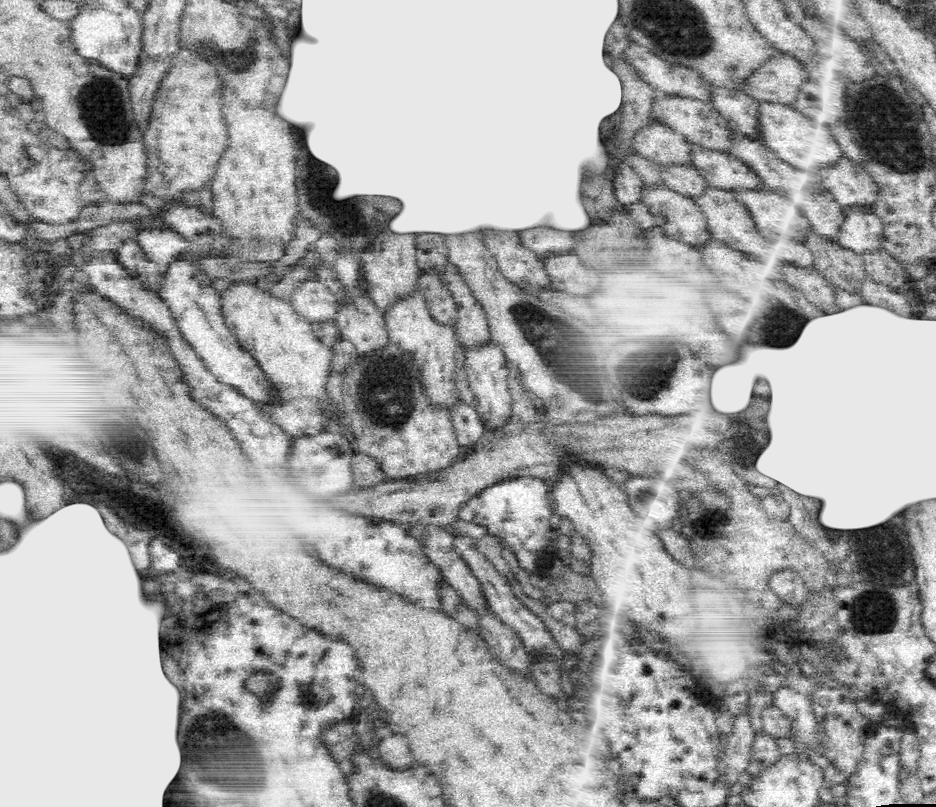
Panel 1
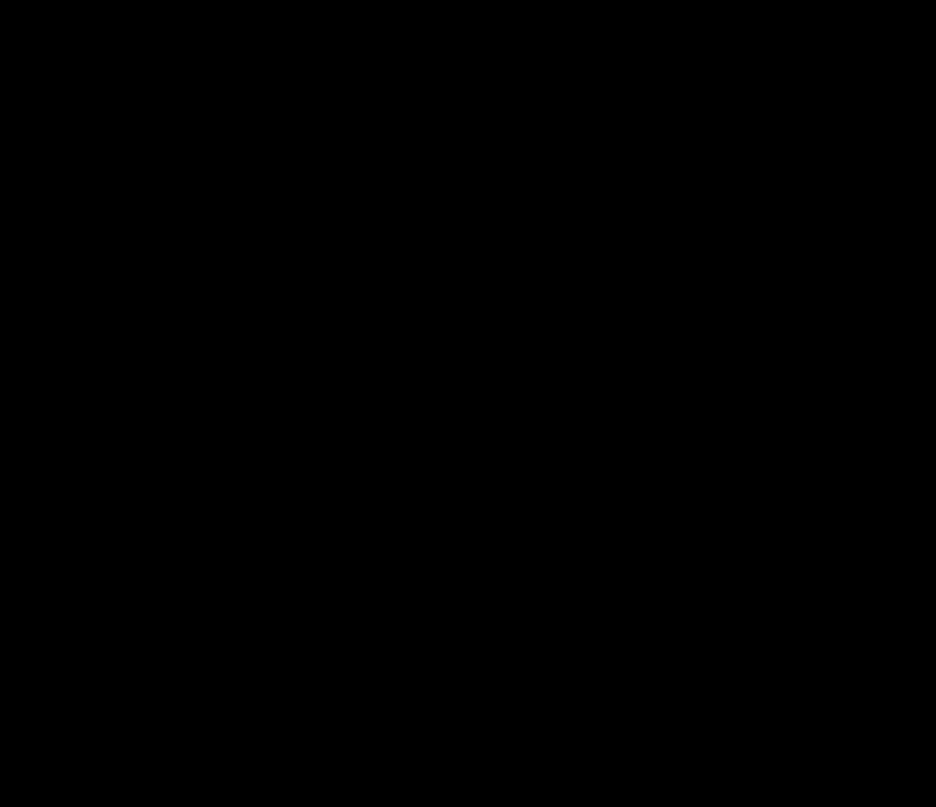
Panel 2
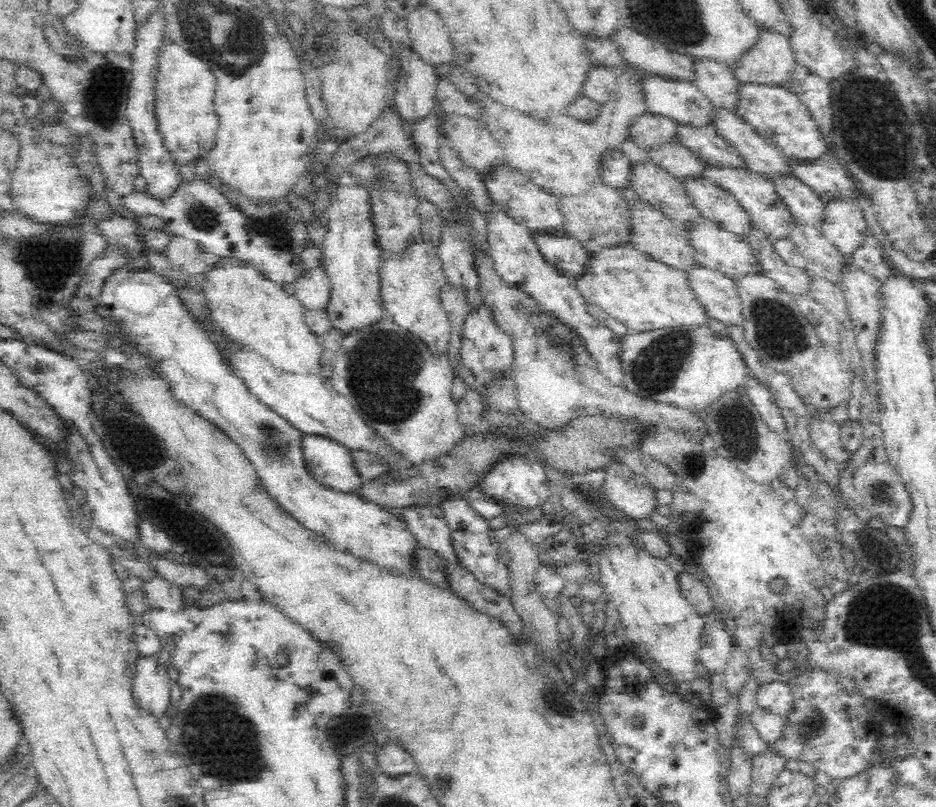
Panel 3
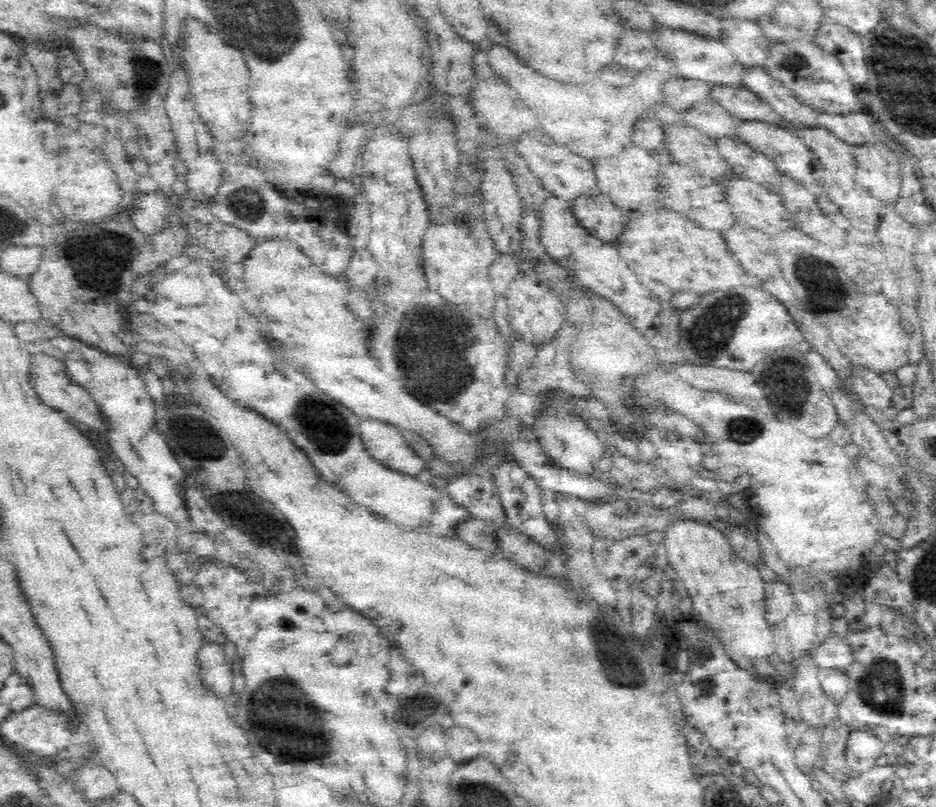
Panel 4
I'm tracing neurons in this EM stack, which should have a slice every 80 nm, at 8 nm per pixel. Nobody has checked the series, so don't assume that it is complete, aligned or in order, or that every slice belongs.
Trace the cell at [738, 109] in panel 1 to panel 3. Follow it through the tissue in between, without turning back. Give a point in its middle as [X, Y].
[717, 83]

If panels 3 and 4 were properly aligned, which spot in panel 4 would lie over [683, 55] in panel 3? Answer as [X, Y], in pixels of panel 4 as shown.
[719, 21]

